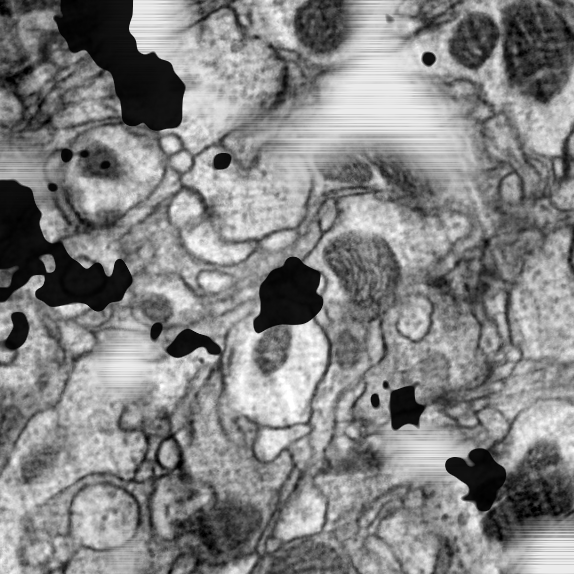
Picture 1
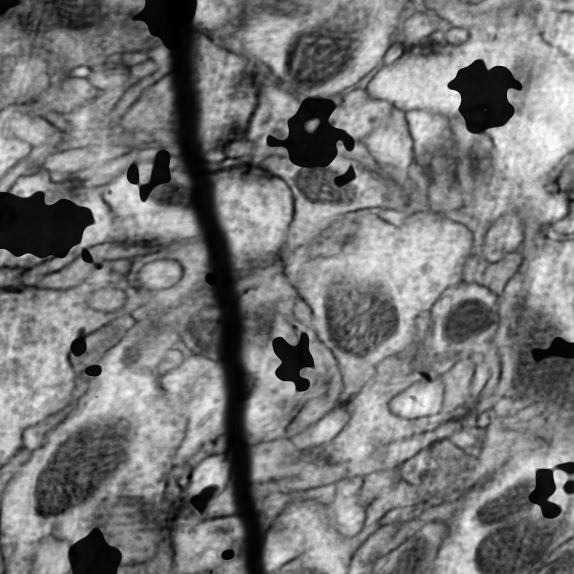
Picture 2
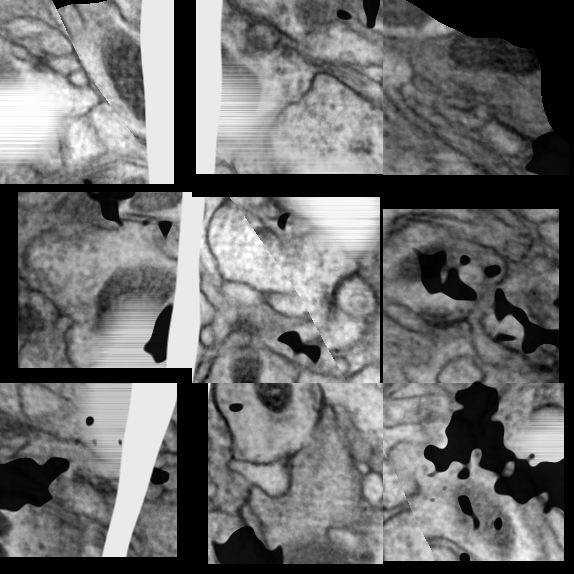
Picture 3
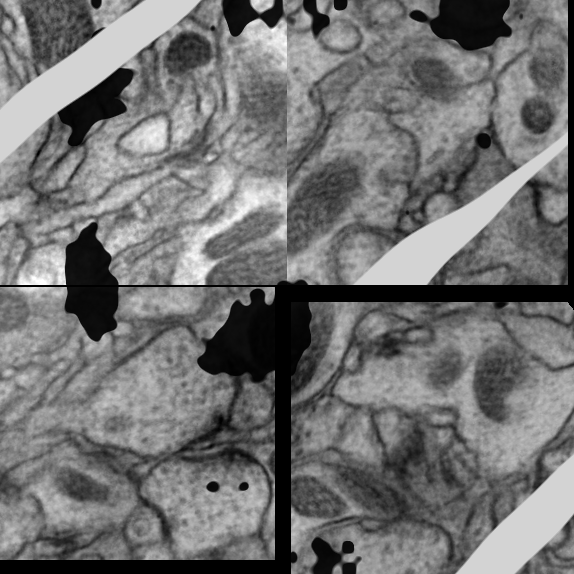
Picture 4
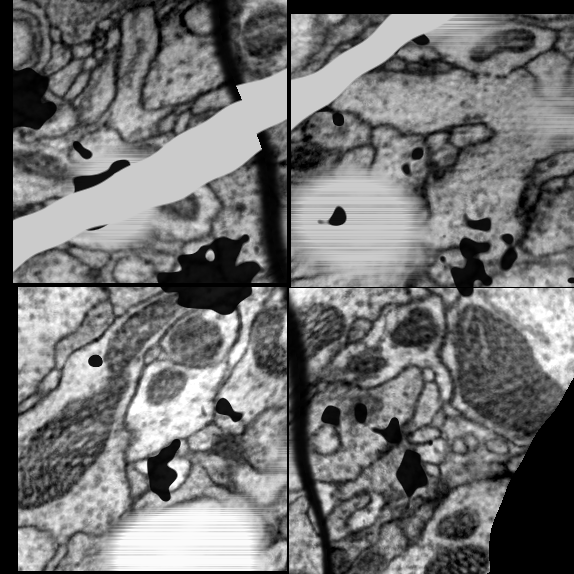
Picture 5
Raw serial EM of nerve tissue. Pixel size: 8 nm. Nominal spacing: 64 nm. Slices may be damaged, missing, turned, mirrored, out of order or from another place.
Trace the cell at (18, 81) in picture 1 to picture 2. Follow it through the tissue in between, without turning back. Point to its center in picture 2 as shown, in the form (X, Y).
(77, 89)

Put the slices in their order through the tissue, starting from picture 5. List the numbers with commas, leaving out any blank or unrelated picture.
5, 2, 4, 3, 1

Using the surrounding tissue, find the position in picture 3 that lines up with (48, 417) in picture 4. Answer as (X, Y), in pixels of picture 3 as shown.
(444, 163)

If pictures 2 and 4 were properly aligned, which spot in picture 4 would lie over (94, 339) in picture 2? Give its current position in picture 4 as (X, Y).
(333, 77)

